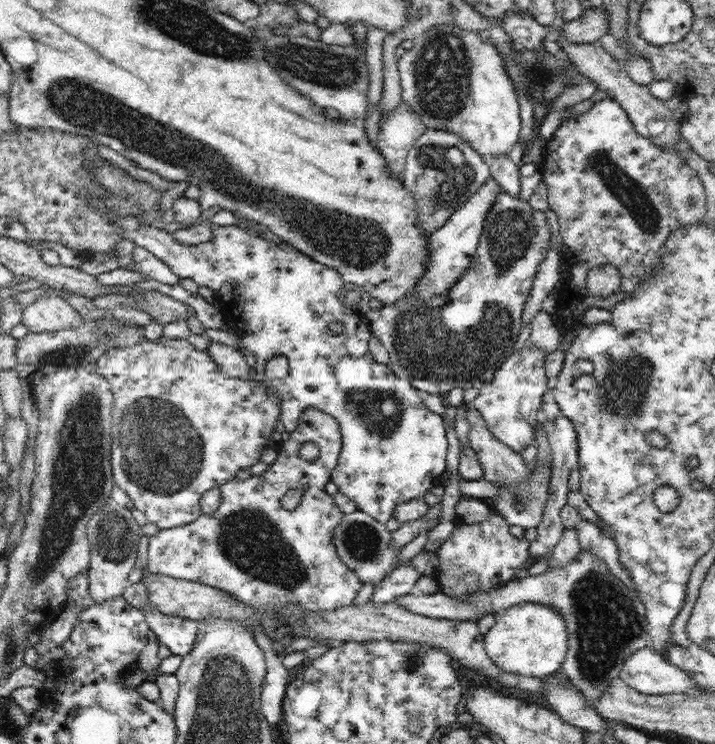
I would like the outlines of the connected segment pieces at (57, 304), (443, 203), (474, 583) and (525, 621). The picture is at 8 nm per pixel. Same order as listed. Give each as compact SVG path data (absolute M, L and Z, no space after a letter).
M51 292L40 294L38 298L32 300L21 316L21 322L32 333L54 331L65 322L78 324L81 319L70 303L64 298L57 298Z
M427 127L426 132L414 143L412 150L408 153L405 164L406 172L403 176L405 185L409 187L418 201L419 210L421 210L421 220L429 232L436 232L449 218L468 200L468 197L480 188L488 177L491 170L487 159L480 154L469 140L458 136L453 130L445 128Z
M496 513L490 516L488 522L482 524L466 524L458 521L451 535L436 552L439 557L437 572L440 574L440 579L438 580L442 580L444 587L441 592L450 596L468 596L476 590L489 590L516 578L516 570L520 570L522 564L528 562L531 556L531 542L525 537L525 533L520 538L513 536L508 526L505 519Z
M520 603L511 606L496 616L495 624L484 634L486 656L496 668L512 676L539 679L548 676L561 668L561 664L566 658L566 650L566 625L564 625L562 616L558 615L554 609L544 605Z

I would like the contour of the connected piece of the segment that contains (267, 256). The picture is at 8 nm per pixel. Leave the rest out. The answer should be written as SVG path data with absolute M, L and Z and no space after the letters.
M128 217L123 222L123 229L125 230L125 236L133 238L138 246L144 247L151 254L156 255L158 258L163 259L165 263L169 265L172 269L172 272L178 276L180 280L186 280L190 278L192 282L196 282L198 286L202 288L210 288L214 290L216 294L215 303L222 314L224 315L224 320L227 324L234 328L241 338L241 345L245 345L250 352L253 352L256 358L256 378L264 379L266 374L266 367L269 360L272 360L274 357L284 356L288 361L288 376L292 378L292 398L283 398L283 411L281 416L281 422L285 426L285 431L294 434L296 428L298 428L300 417L302 413L306 412L308 409L316 409L321 413L328 414L332 418L338 421L338 427L340 427L341 433L341 452L339 454L339 459L337 462L336 469L334 470L334 476L332 476L331 481L337 485L340 490L339 492L349 496L352 501L355 501L358 504L358 509L361 512L364 512L381 523L387 523L391 517L394 517L394 512L398 510L398 506L410 504L410 502L416 502L423 498L424 494L428 492L432 487L441 485L442 474L446 471L446 458L448 452L448 440L453 438L452 432L447 426L446 419L447 417L438 414L438 412L433 412L426 407L424 400L422 399L421 391L416 388L408 379L398 376L389 365L377 362L372 357L370 350L368 349L368 340L370 340L370 332L368 332L368 324L361 324L359 328L356 328L358 322L354 320L363 320L363 316L359 315L352 316L350 318L350 310L344 312L346 316L346 326L348 326L348 338L332 338L332 336L326 336L326 324L330 318L338 316L340 312L332 310L332 304L338 302L338 291L345 285L341 274L334 270L333 268L324 266L319 262L314 261L314 259L307 257L304 254L298 252L298 250L283 246L278 246L274 240L270 242L267 239L264 239L259 234L255 234L250 228L246 226L238 225L227 225L227 226L216 226L215 228L215 237L206 244L190 245L180 242L175 236L174 233L165 231L164 229L159 228L159 226L148 227L140 225L138 223L138 217Z

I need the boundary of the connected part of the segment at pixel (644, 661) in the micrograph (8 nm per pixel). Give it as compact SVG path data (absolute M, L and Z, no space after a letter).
M648 647L626 658L619 678L642 694L682 692L694 686L684 671Z

